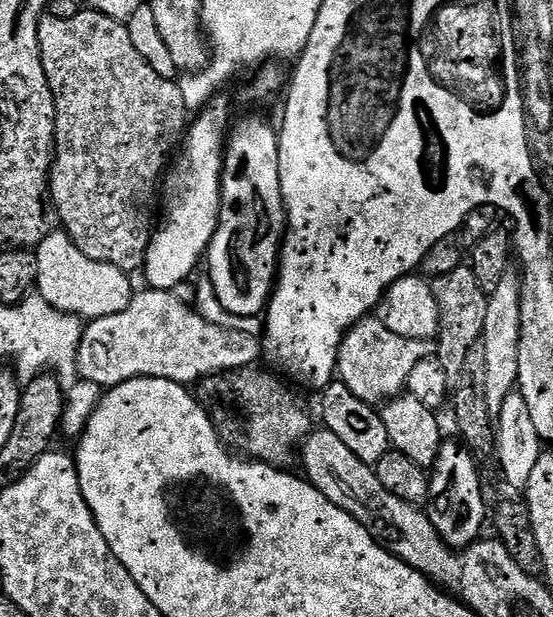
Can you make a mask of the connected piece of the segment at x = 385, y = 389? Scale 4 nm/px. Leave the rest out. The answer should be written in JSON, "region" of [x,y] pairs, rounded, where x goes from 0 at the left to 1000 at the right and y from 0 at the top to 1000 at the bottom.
{"region":[[[671,511],[646,520],[626,540],[611,571],[609,609],[626,622],[629,634],[644,640],[644,647],[658,647],[684,660],[722,642],[734,629],[738,608],[752,601],[759,587],[779,583],[787,572],[785,553],[731,549],[731,543],[702,536],[696,519]]]}

